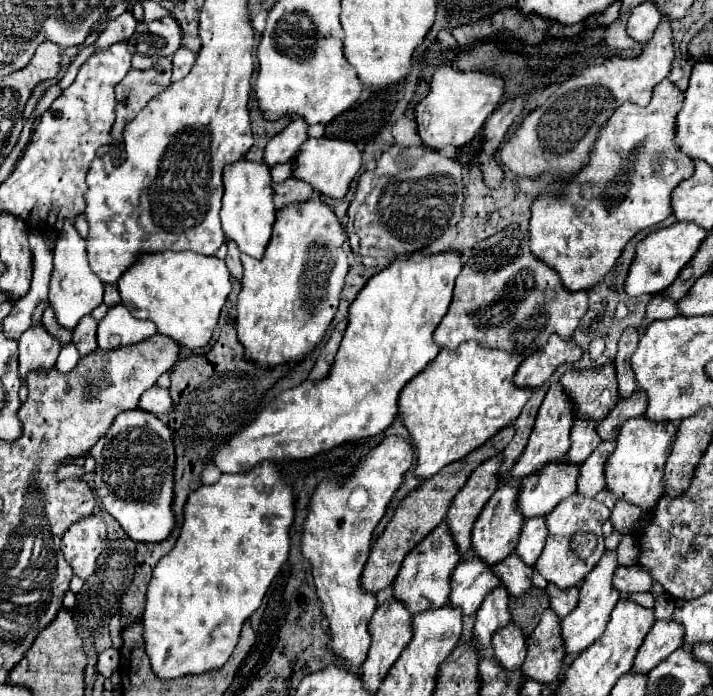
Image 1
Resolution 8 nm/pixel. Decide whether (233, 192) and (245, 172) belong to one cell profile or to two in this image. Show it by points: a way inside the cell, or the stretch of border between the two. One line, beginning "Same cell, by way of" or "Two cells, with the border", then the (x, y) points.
Same cell, by way of (239, 180)

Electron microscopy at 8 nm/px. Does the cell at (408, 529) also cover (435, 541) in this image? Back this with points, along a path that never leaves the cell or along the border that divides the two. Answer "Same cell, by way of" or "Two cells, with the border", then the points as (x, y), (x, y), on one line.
Two cells, with the border (393, 585), (406, 556), (430, 532), (433, 532), (434, 528), (437, 528), (445, 521)

